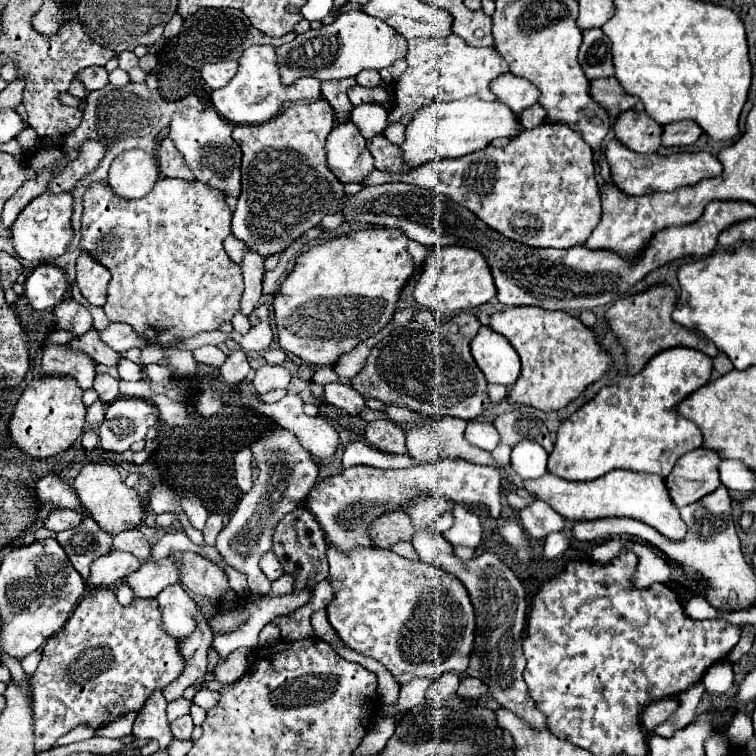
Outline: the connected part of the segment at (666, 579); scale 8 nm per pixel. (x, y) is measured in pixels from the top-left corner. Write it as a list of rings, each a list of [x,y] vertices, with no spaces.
[[[634,542],[636,552],[638,552],[638,574],[634,574],[634,584],[638,586],[648,586],[654,582],[670,584],[674,580],[672,576],[672,566],[660,558],[652,548]]]

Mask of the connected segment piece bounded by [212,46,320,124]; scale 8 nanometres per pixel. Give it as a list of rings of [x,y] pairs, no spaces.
[[[250,46],[238,60],[236,76],[220,90],[212,92],[212,102],[222,118],[232,124],[262,124],[272,120],[284,102],[296,100],[318,100],[320,82],[318,80],[296,80],[290,86],[284,86],[280,80],[278,58],[274,46]]]

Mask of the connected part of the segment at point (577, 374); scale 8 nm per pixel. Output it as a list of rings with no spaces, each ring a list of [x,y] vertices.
[[[510,306],[508,310],[492,312],[488,326],[508,338],[522,360],[522,374],[508,392],[510,402],[530,404],[544,412],[560,410],[570,404],[588,384],[602,378],[612,362],[594,340],[592,330],[566,312]]]

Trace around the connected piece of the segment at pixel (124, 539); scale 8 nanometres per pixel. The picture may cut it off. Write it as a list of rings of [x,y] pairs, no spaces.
[[[132,528],[132,530],[112,536],[112,546],[114,546],[114,550],[128,552],[128,554],[136,556],[138,560],[144,560],[150,554],[150,544],[146,542],[144,534],[138,528]]]

